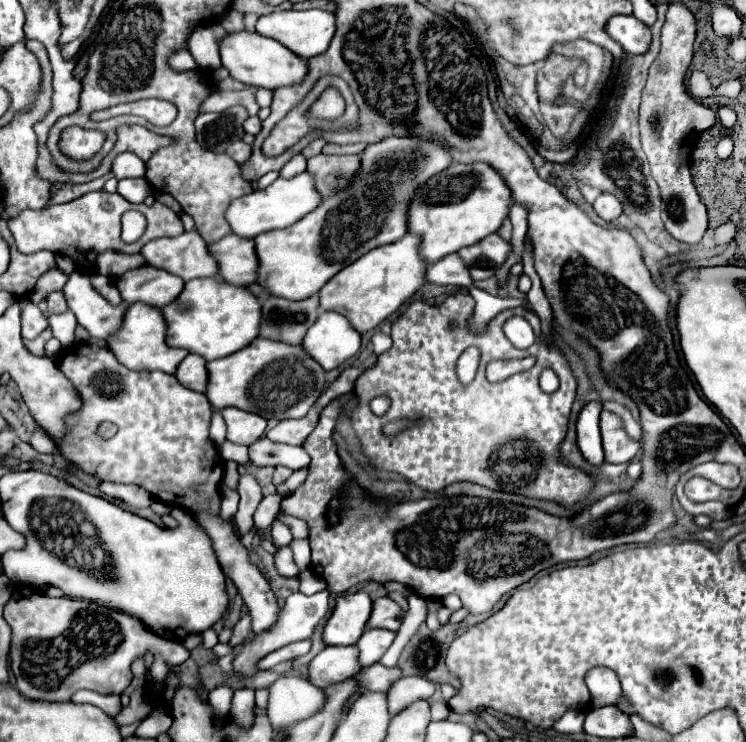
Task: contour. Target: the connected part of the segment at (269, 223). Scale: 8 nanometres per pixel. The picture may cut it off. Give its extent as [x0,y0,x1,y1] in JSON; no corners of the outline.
[226,172,322,238]

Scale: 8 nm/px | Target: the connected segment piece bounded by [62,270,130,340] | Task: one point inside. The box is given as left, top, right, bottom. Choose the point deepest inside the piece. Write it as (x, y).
(98, 316)

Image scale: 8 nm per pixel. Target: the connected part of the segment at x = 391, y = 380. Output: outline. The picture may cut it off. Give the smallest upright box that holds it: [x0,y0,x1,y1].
[352,292,594,515]

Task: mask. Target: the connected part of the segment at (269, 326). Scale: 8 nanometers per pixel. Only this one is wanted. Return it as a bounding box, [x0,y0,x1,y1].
[262,296,320,344]

